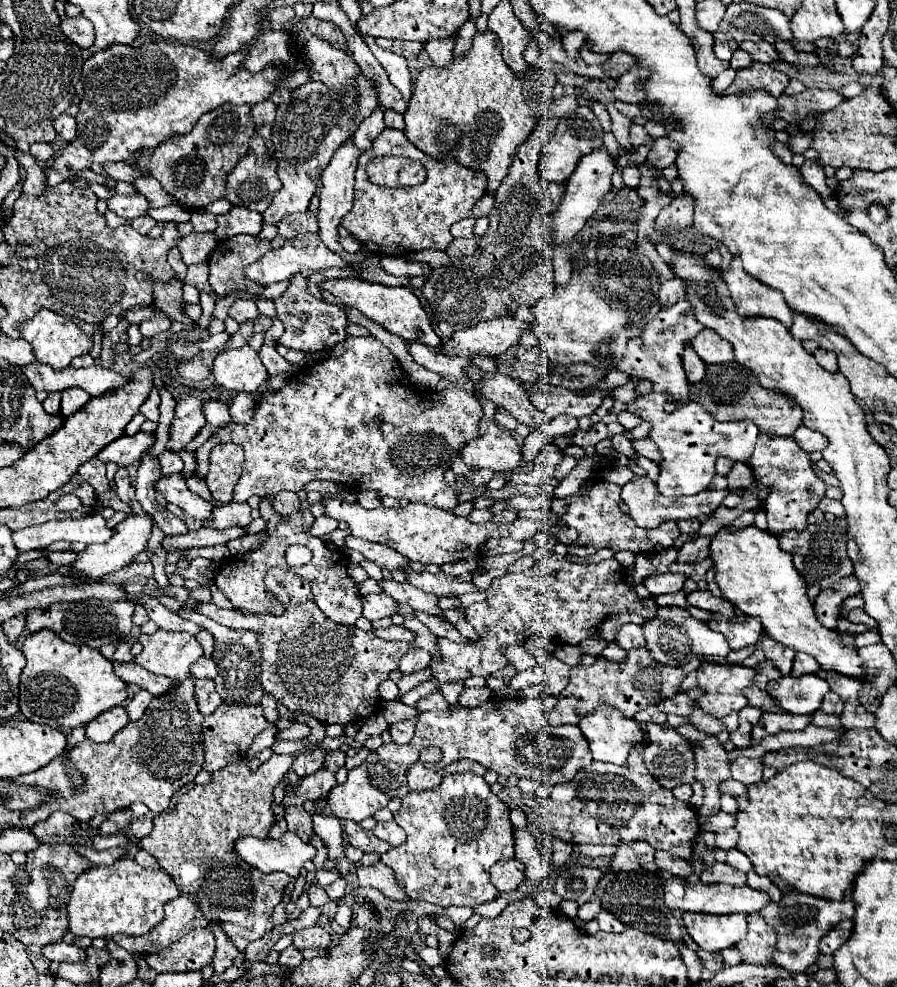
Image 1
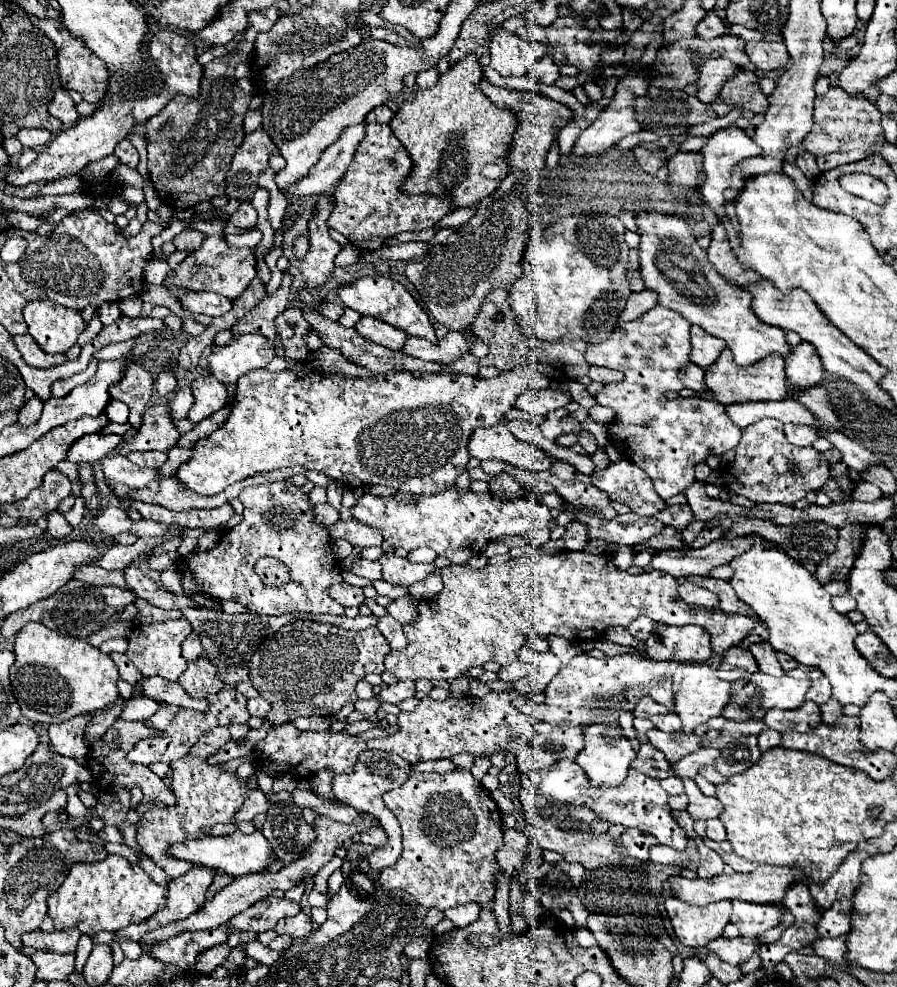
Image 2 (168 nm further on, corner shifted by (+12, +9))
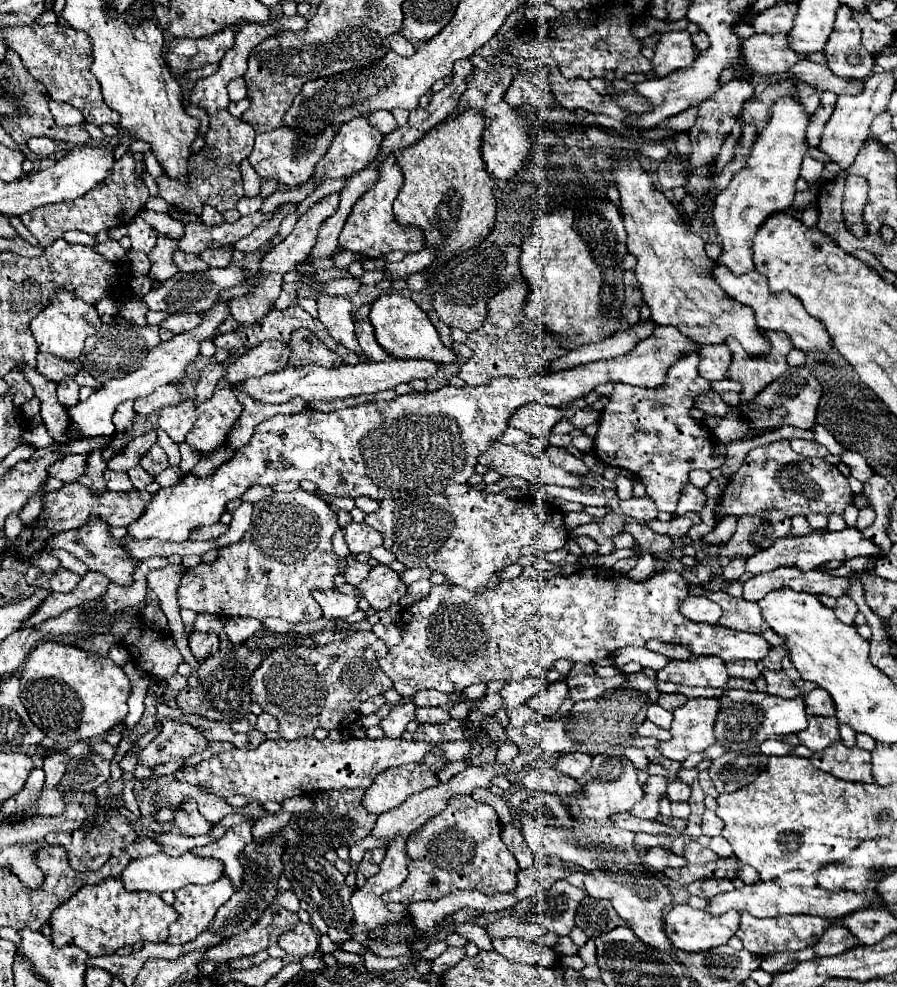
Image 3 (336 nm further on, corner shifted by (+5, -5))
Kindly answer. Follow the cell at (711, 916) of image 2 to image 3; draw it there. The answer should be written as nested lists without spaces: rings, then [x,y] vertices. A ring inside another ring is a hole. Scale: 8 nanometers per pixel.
[[[674,905],[666,917],[664,917],[664,929],[670,937],[672,945],[682,951],[706,951],[718,945],[726,945],[730,937],[740,927],[740,913],[738,911],[726,911],[724,915],[708,915],[708,911],[692,909],[690,905]]]

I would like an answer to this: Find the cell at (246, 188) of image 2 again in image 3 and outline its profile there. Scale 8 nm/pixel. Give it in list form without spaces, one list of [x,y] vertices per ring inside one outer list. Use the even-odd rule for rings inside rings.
[[[284,125],[276,131],[270,131],[270,133],[258,133],[254,149],[252,149],[248,161],[252,163],[252,167],[256,169],[258,175],[276,177],[284,185],[290,185],[290,187],[304,185],[314,175],[316,163],[328,151],[328,147],[334,141],[338,129],[340,127],[330,127],[328,131],[324,131],[324,135],[300,135],[298,131],[292,131],[290,127]]]

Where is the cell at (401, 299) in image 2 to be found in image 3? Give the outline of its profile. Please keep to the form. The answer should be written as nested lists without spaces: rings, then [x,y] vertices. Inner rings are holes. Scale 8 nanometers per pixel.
[[[384,293],[372,303],[370,311],[370,323],[374,327],[374,337],[378,339],[380,347],[390,353],[396,359],[426,359],[434,363],[454,363],[456,355],[452,349],[448,349],[440,337],[434,325],[430,323],[428,315],[408,297],[398,293]]]

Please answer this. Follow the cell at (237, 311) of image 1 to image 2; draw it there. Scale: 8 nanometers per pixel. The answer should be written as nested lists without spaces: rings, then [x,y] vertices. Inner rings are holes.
[[[201,291],[201,293],[189,293],[181,299],[183,307],[195,313],[205,313],[209,317],[219,317],[221,313],[227,313],[231,309],[231,299],[221,297],[219,293],[209,293],[209,291]]]

